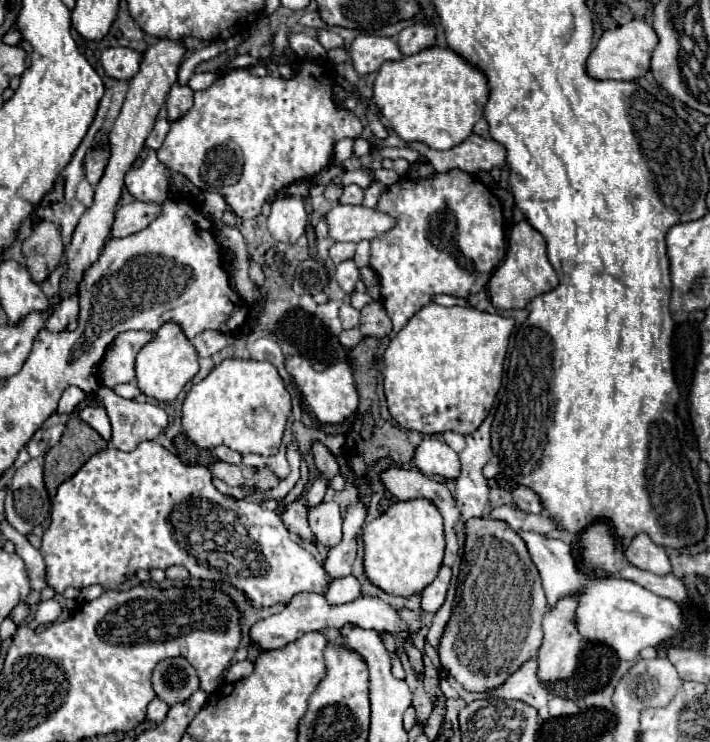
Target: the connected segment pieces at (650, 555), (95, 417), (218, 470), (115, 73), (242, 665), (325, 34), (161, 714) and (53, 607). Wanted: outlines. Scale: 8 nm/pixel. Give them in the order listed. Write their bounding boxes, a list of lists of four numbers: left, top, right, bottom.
[[625,532,671,576],[79,406,111,440],[211,462,247,486],[101,48,141,80],[225,660,255,682],[317,30,345,50],[147,698,169,722],[35,600,61,624]]

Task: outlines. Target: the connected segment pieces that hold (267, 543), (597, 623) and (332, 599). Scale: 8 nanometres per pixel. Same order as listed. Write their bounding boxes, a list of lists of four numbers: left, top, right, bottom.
[[40,440,327,606],[519,532,685,660],[325,576,361,606]]

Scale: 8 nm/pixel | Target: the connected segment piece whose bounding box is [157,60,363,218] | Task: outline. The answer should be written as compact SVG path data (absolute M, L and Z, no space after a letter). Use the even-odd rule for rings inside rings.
M309 60L303 62L303 64L295 70L293 78L281 78L281 76L277 76L277 78L275 78L275 76L259 78L259 76L251 76L249 70L231 70L231 72L227 72L227 74L223 74L221 78L217 78L215 84L209 86L207 90L195 92L195 102L193 102L191 110L189 110L185 116L181 116L179 120L175 120L175 122L171 124L171 130L169 130L163 146L157 150L157 158L159 158L169 170L179 172L179 174L183 174L185 178L189 178L199 190L207 190L207 192L217 192L217 194L221 194L221 196L225 198L225 202L231 206L231 210L233 210L239 218L255 218L255 216L259 216L265 200L267 200L273 192L277 192L277 190L283 188L283 186L289 186L289 184L293 184L293 182L309 180L309 178L313 178L319 170L323 170L325 166L329 166L329 164L331 164L331 152L333 152L335 142L339 142L339 140L343 140L343 138L353 138L353 140L361 138L363 126L361 126L359 118L357 118L353 112L339 112L339 108L335 106L335 102L333 102L333 85L334 77L325 65Z

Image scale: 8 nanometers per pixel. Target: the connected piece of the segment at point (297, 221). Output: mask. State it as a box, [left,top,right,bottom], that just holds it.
[267,196,307,244]

